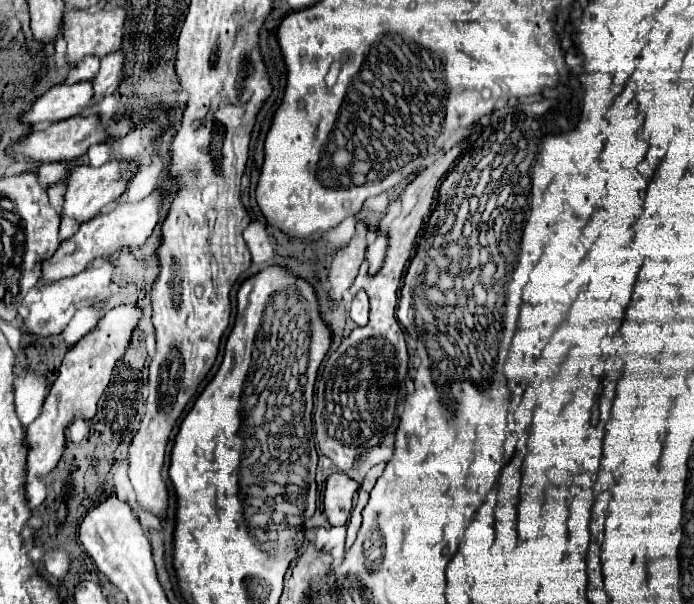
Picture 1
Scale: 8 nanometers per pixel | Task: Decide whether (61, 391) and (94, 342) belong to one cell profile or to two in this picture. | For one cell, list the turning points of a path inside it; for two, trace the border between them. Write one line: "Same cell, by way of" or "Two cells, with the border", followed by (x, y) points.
Same cell, by way of (81, 379), (85, 369)

